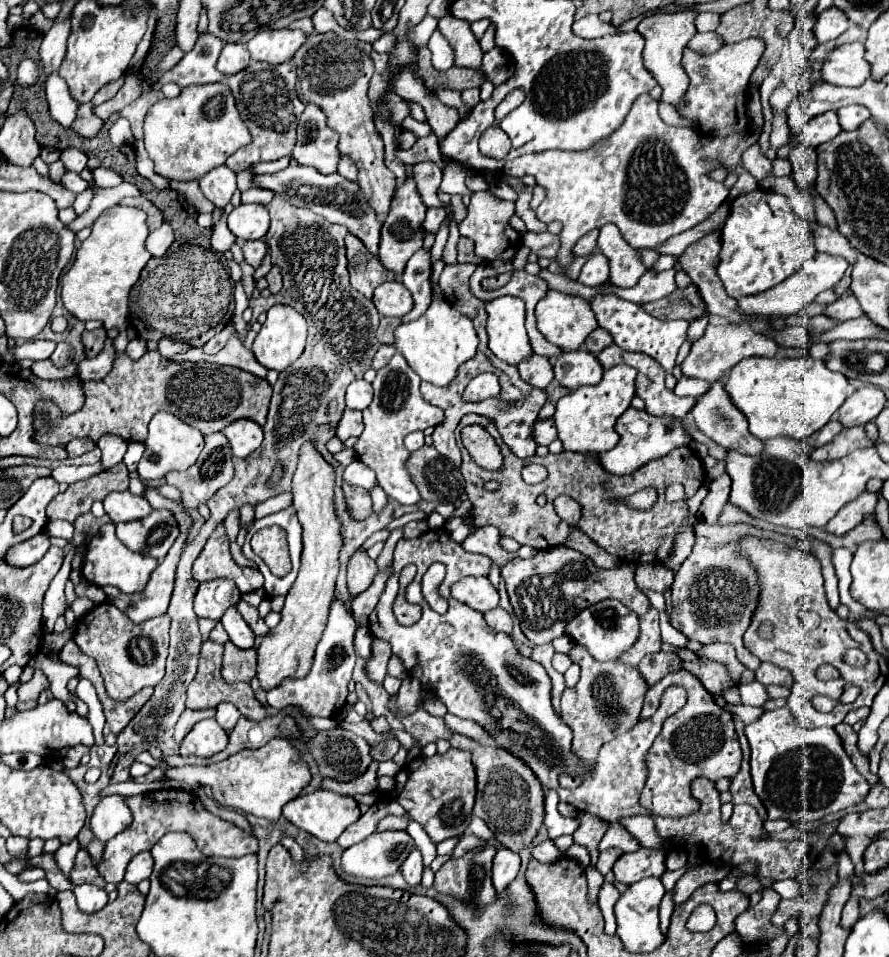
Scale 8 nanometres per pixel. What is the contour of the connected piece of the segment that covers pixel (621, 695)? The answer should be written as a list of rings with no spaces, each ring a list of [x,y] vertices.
[[[576,644],[570,652],[570,658],[574,664],[580,666],[580,682],[576,688],[566,690],[562,694],[560,704],[560,716],[564,724],[568,724],[574,732],[572,748],[574,756],[578,756],[582,762],[588,764],[590,772],[594,770],[594,760],[598,756],[598,748],[604,742],[610,742],[614,736],[628,732],[634,728],[634,724],[640,718],[642,700],[646,694],[646,682],[640,676],[638,668],[626,666],[620,660],[612,662],[598,662],[590,658],[586,648]]]

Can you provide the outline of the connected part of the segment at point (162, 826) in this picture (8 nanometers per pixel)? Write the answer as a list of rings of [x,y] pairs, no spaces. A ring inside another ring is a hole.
[[[158,790],[158,792],[128,796],[126,802],[128,802],[128,806],[130,806],[130,810],[134,814],[134,822],[130,824],[130,828],[126,828],[124,832],[120,832],[112,840],[108,840],[106,846],[104,846],[102,860],[94,862],[94,866],[98,868],[98,874],[106,882],[120,884],[130,858],[140,854],[142,850],[150,850],[168,832],[188,832],[194,838],[196,846],[200,848],[200,852],[204,856],[238,858],[238,856],[258,852],[258,840],[250,832],[240,830],[232,822],[226,822],[226,820],[210,814],[200,804],[200,800],[190,792],[184,792],[184,790]]]

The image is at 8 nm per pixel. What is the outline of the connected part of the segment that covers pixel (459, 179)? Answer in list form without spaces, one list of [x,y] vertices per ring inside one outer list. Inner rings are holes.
[[[450,162],[450,164],[444,168],[440,190],[442,190],[442,192],[448,192],[448,194],[472,196],[472,192],[470,192],[470,190],[466,188],[466,184],[464,184],[464,174],[466,174],[466,170],[464,170],[458,162]]]

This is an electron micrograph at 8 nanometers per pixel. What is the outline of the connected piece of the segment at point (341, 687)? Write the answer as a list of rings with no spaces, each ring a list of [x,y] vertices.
[[[334,600],[330,608],[328,626],[322,634],[322,640],[318,642],[310,674],[302,680],[284,680],[280,688],[268,691],[266,694],[268,706],[278,711],[286,706],[294,706],[294,708],[300,708],[304,716],[332,716],[336,708],[340,710],[346,704],[348,682],[352,678],[352,668],[356,662],[354,646],[352,646],[356,628],[358,628],[356,618],[350,612],[346,612],[340,600]]]

